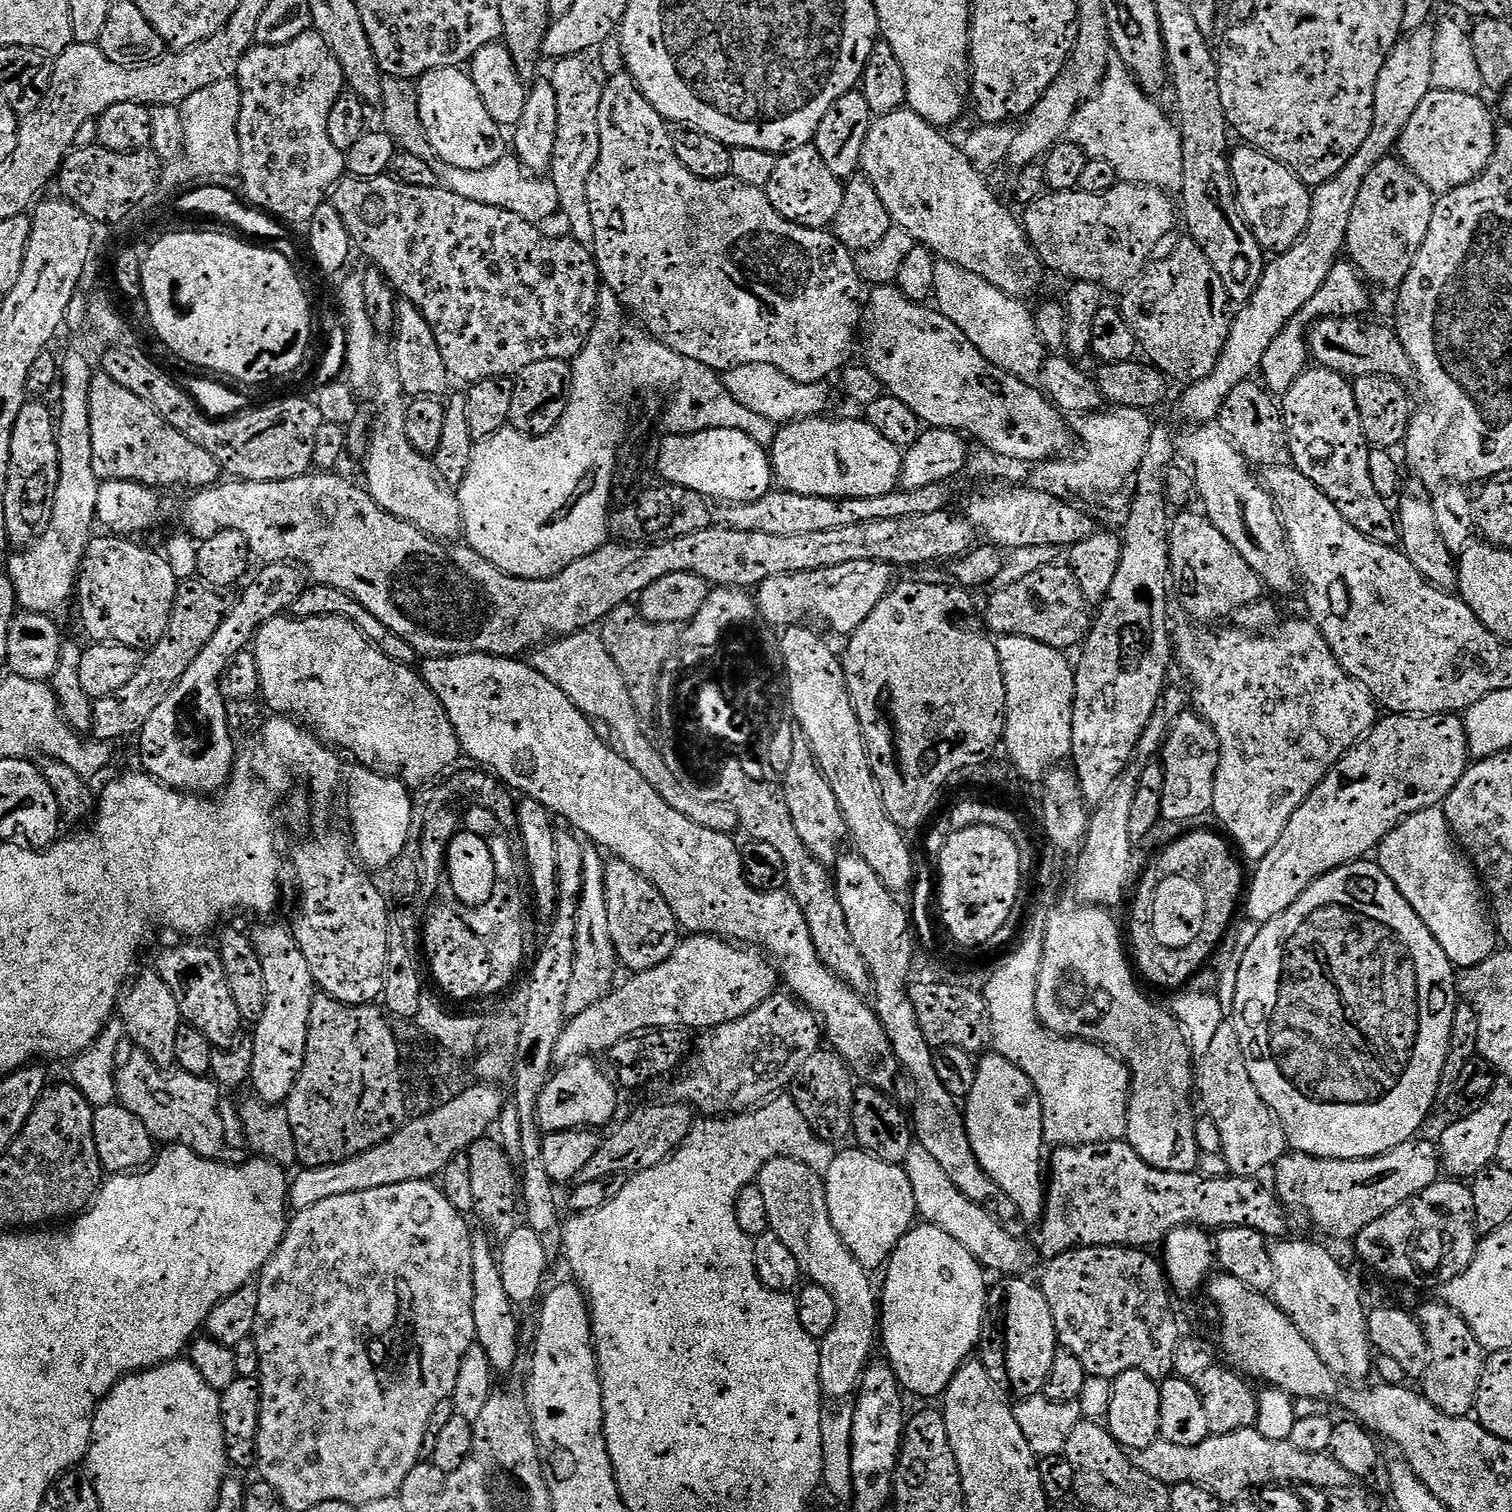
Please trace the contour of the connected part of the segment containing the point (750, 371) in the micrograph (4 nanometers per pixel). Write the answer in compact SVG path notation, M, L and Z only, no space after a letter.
M769 364L734 366L730 371L723 373L722 379L726 390L730 390L732 397L741 406L762 414L762 418L770 418L770 422L778 426L791 424L793 420L809 420L812 416L823 416L829 411L828 403L832 400L827 383L794 382L794 378L782 374L782 370Z

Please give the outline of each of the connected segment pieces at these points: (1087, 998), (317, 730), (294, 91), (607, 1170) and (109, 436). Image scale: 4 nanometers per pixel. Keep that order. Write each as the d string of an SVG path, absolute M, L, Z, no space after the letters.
M1075 902L1076 904L1061 903L1055 910L1049 911L1048 925L1046 926L1046 938L1044 939L1044 949L1042 950L1042 966L1038 974L1038 994L1036 995L1036 1009L1038 1018L1044 1023L1049 1032L1065 1038L1075 1038L1078 1040L1091 1040L1101 1046L1113 1046L1117 1044L1118 1055L1128 1066L1128 1071L1132 1073L1132 1091L1128 1097L1128 1144L1135 1152L1143 1158L1147 1164L1155 1168L1164 1168L1167 1172L1194 1172L1199 1169L1200 1157L1202 1155L1196 1137L1197 1113L1192 1113L1192 1100L1194 1104L1194 1053L1190 1047L1190 1041L1175 1015L1164 1008L1159 1008L1152 1000L1147 1000L1140 993L1140 988L1136 985L1137 977L1134 975L1133 965L1130 963L1129 953L1124 952L1124 944L1120 941L1120 928L1116 925L1113 913L1109 909Z
M291 614L275 616L273 620L262 625L259 632L256 633L254 653L257 660L259 695L264 696L265 702L273 708L271 710L273 713L289 718L308 716L309 722L307 721L307 723L310 725L311 731L326 744L337 749L345 748L350 755L357 756L360 762L368 766L375 766L385 773L395 776L403 784L407 784L409 789L417 790L416 788L430 783L431 780L437 779L436 781L439 781L445 775L443 772L456 759L461 759L460 743L456 737L454 726L450 722L442 702L428 689L428 684L424 681L423 675L415 667L391 660L381 648L373 645L372 641L364 635L364 631L356 625L355 620L348 620L345 616L315 616L314 618L302 618L301 620L296 619Z
M309 30L282 46L256 44L242 62L238 62L234 79L240 88L238 181L244 187L243 199L277 221L307 225L318 206L326 203L332 189L346 176L345 153L330 142L330 130L326 127L330 122L330 109L346 88L342 66L324 39L316 31Z
M683 1102L671 1103L648 1104L645 1108L630 1113L624 1121L621 1119L611 1129L613 1132L601 1139L594 1158L590 1158L590 1162L586 1162L586 1166L582 1166L582 1170L576 1176L575 1183L595 1182L611 1176L624 1176L642 1170L650 1170L662 1163L663 1160L673 1156L692 1133L694 1112L689 1105Z
M103 374L93 375L90 386L90 446L94 448L94 474L100 481L121 480L140 483L148 488L180 488L185 484L188 490L211 488L221 479L222 469L214 454L202 450L202 446L192 444L186 434L174 430L138 394L130 394L126 386L118 386L114 378Z

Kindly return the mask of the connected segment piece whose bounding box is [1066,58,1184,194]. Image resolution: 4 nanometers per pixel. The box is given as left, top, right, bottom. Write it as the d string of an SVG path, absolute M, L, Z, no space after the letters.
M1113 58L1108 62L1104 80L1095 96L1081 106L1070 122L1066 140L1077 144L1089 160L1110 162L1110 166L1114 166L1116 171L1117 181L1160 188L1169 194L1179 193L1184 177L1180 130L1177 121L1173 117L1171 120L1156 104L1159 103L1140 89L1140 84L1133 78L1131 70L1119 58Z

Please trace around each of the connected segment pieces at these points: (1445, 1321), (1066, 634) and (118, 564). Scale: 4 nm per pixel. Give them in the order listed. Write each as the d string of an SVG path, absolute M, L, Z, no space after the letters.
M1449 1304L1422 1305L1418 1321L1428 1338L1430 1350L1429 1368L1422 1379L1422 1394L1447 1416L1467 1417L1475 1409L1478 1382L1482 1382L1486 1359L1484 1348L1478 1338L1474 1338L1470 1326L1466 1326L1464 1319Z
M1047 564L1034 570L1034 574L1026 574L1026 578L1014 582L1014 586L996 588L984 612L987 631L996 638L1021 636L1061 650L1083 645L1094 616L1088 599L1082 594L1082 586L1078 586L1078 578L1074 578L1071 568L1060 564Z
M103 535L89 540L84 549L74 593L75 599L80 599L80 620L88 631L87 639L137 650L152 648L166 634L178 581L160 552L151 552L132 538Z

